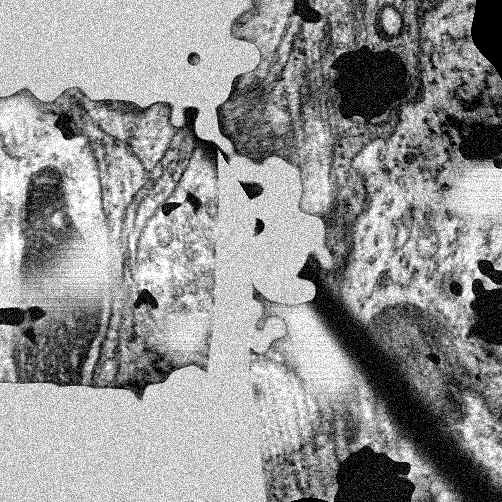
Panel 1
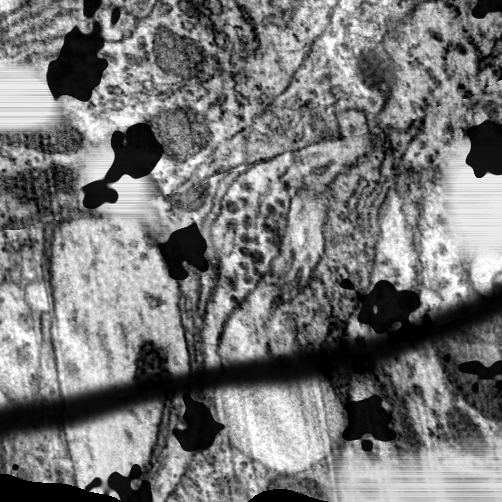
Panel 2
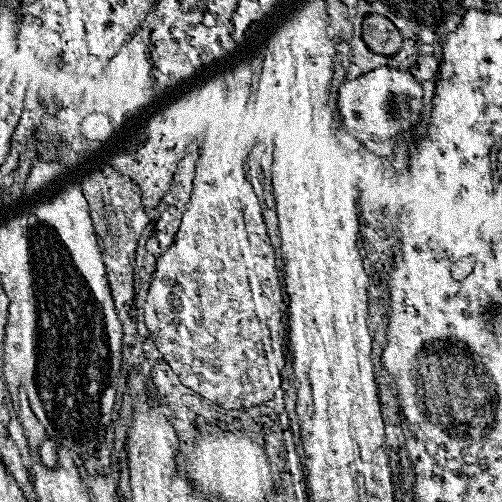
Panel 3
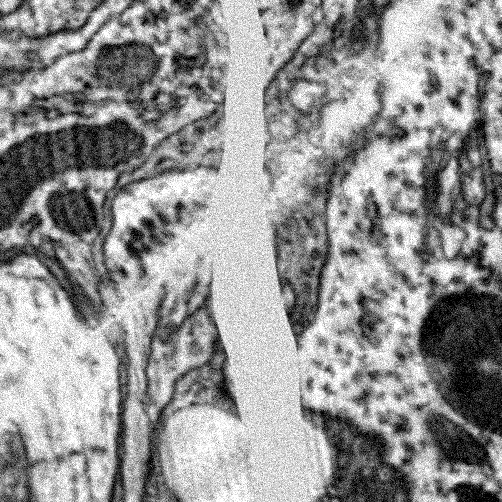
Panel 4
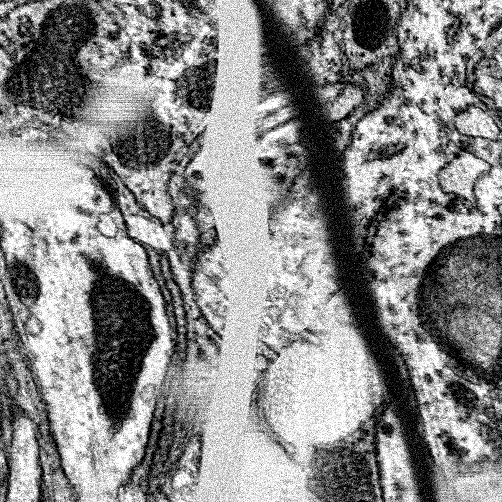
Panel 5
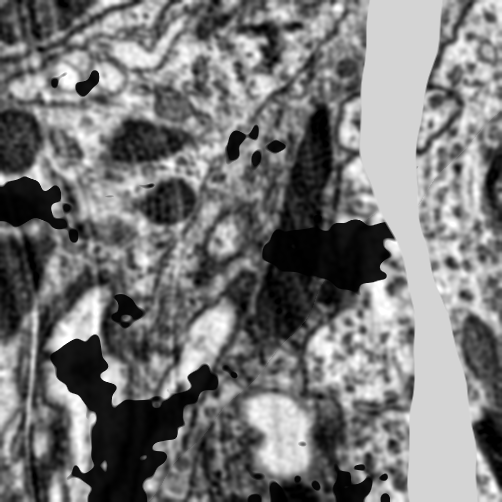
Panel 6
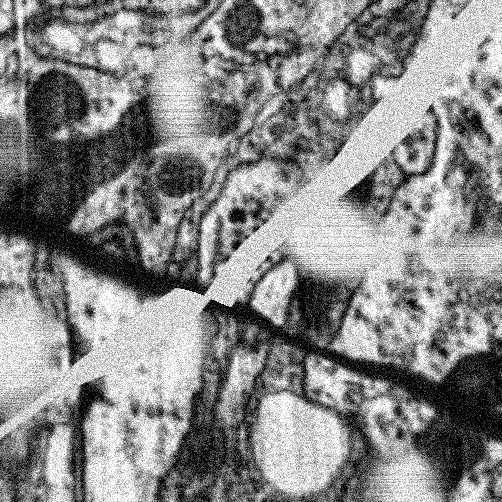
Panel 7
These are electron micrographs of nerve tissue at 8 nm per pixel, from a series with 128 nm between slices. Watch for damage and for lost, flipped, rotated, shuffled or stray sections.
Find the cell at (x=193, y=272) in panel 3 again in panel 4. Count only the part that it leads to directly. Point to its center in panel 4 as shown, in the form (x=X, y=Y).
(x=191, y=346)

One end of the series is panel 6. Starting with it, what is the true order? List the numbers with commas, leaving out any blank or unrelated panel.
6, 7, 4, 2, 5, 1, 3

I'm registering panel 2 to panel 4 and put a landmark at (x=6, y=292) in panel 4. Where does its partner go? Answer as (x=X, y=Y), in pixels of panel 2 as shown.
(x=101, y=269)

